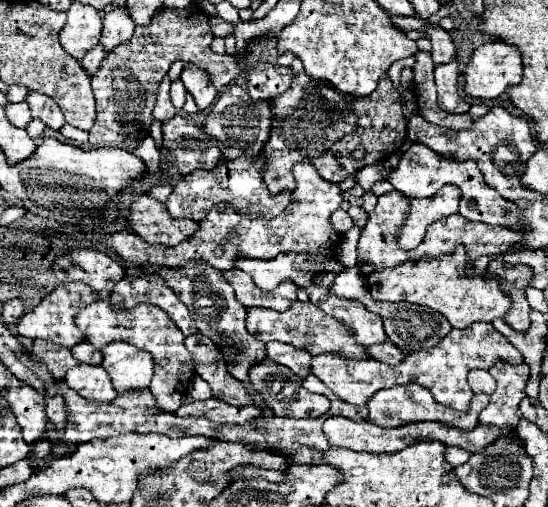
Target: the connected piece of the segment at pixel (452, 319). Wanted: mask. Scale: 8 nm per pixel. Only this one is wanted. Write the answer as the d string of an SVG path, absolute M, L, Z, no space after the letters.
M456 248L454 254L444 254L440 260L416 260L396 268L386 268L376 274L368 274L368 288L374 300L386 302L412 302L418 306L442 312L452 328L468 328L474 322L492 322L506 316L510 298L500 290L500 282L490 276L488 270L476 274L474 268L466 270L466 252Z

